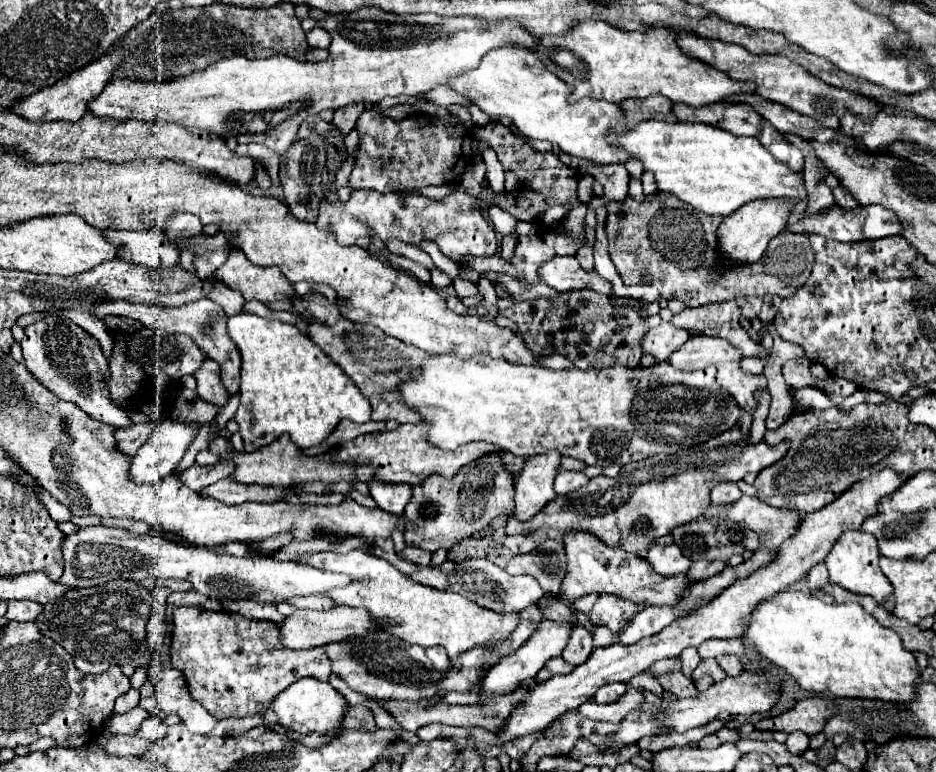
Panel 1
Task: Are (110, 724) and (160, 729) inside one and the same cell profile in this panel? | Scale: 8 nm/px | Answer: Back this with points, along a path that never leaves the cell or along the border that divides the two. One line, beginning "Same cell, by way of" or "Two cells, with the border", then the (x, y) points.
Two cells, with the border (136, 734), (136, 732), (138, 732), (138, 730), (140, 729), (142, 722), (144, 722), (144, 720), (149, 715)

